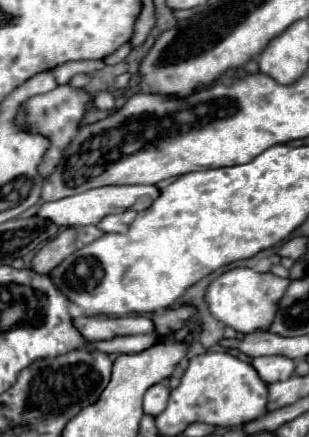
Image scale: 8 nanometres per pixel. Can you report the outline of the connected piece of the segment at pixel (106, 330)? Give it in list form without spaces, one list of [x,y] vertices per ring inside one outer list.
[[[79,316],[73,320],[73,326],[79,334],[89,340],[113,340],[117,336],[131,336],[131,334],[151,334],[153,322],[147,316],[125,316],[125,318],[89,318]]]

